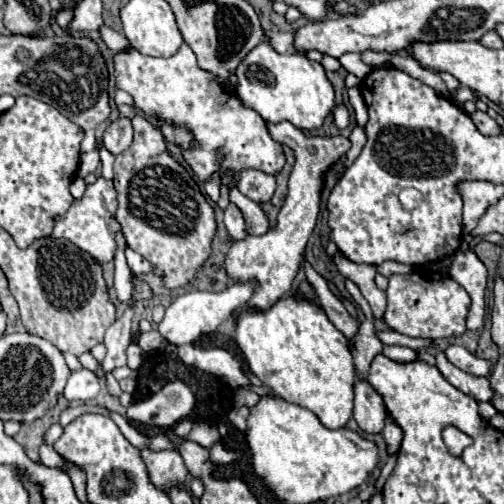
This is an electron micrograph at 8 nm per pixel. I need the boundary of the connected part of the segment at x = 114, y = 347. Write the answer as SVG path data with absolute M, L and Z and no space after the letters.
M124 313L120 319L116 319L105 333L104 343L107 349L106 357L102 361L104 373L114 371L116 367L126 365L126 349L132 343L130 313Z

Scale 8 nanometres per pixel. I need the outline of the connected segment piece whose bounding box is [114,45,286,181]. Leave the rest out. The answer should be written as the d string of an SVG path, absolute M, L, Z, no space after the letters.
M188 45L180 47L180 53L176 53L176 57L146 57L142 53L138 53L136 49L126 51L126 53L116 53L114 55L114 69L116 69L116 87L122 91L128 91L134 97L134 105L144 111L150 117L162 117L166 121L174 121L174 123L182 123L188 125L196 137L196 147L184 151L184 159L188 161L188 165L194 169L194 173L198 175L198 179L206 181L216 169L216 155L222 155L222 171L224 169L232 169L236 175L242 169L248 167L256 167L266 171L268 175L276 175L282 167L284 167L284 153L282 153L282 145L276 143L268 129L266 129L266 121L250 107L242 105L242 101L236 97L234 91L226 89L224 85L220 85L216 81L216 77L210 71L204 71L198 61L194 51Z

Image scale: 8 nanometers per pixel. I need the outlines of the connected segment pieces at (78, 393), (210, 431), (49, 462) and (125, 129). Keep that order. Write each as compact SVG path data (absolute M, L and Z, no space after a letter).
M78 369L78 371L72 371L72 375L68 377L62 397L68 401L94 399L98 395L98 391L100 391L100 379L88 369Z
M196 421L192 425L192 431L182 437L182 439L192 439L204 447L212 447L212 443L216 443L220 439L220 433L216 429L216 425L210 425L210 423L204 423L204 421Z
M48 443L40 445L40 459L46 467L54 467L54 469L62 469L62 465L68 463L60 453L56 453L54 445L48 445Z
M120 117L120 119L116 119L116 121L112 121L112 123L108 125L102 143L104 143L104 147L106 147L112 155L120 155L122 151L126 151L126 149L130 147L130 143L132 143L132 133L134 133L134 129L132 129L132 119Z

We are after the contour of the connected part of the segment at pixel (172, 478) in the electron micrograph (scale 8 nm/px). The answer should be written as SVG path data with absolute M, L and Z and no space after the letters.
M148 449L142 451L142 457L148 465L148 475L152 477L154 485L160 485L160 489L168 489L172 485L182 485L188 469L184 465L184 459L180 457L178 451L158 451L152 453Z

